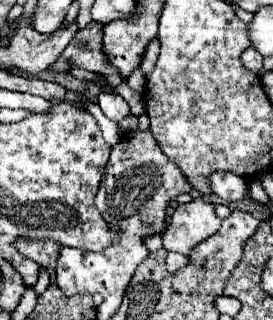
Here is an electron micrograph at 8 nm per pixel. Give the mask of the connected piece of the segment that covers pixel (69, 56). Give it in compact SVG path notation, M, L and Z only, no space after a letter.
M96 21L88 23L82 31L78 31L72 37L70 45L64 49L58 61L52 63L48 69L54 73L68 73L72 67L88 69L104 75L112 87L118 87L122 83L122 77L116 65L112 65L106 53L102 51L102 37L104 37L104 25Z

